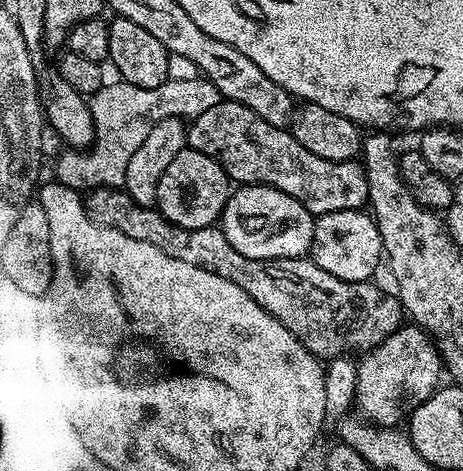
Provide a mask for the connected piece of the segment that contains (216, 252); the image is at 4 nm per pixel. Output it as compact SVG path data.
M92 188L87 193L86 203L88 212L93 220L102 224L109 224L123 233L130 234L144 242L158 246L170 258L178 258L182 262L190 262L190 266L198 266L234 282L234 286L242 286L259 305L274 314L280 322L289 328L311 352L322 362L329 362L348 356L349 354L363 354L390 338L402 326L400 319L405 319L406 313L397 297L391 291L383 292L376 282L346 282L342 278L334 278L334 274L326 274L322 266L318 266L311 258L299 260L259 260L246 258L246 254L238 254L234 246L226 238L223 227L211 228L183 228L170 221L160 212L159 207L147 208L136 204L127 191L118 188Z

